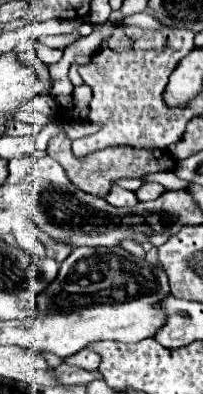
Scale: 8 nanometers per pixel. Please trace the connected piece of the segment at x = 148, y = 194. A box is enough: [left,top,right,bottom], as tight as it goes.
[136,184,166,202]

